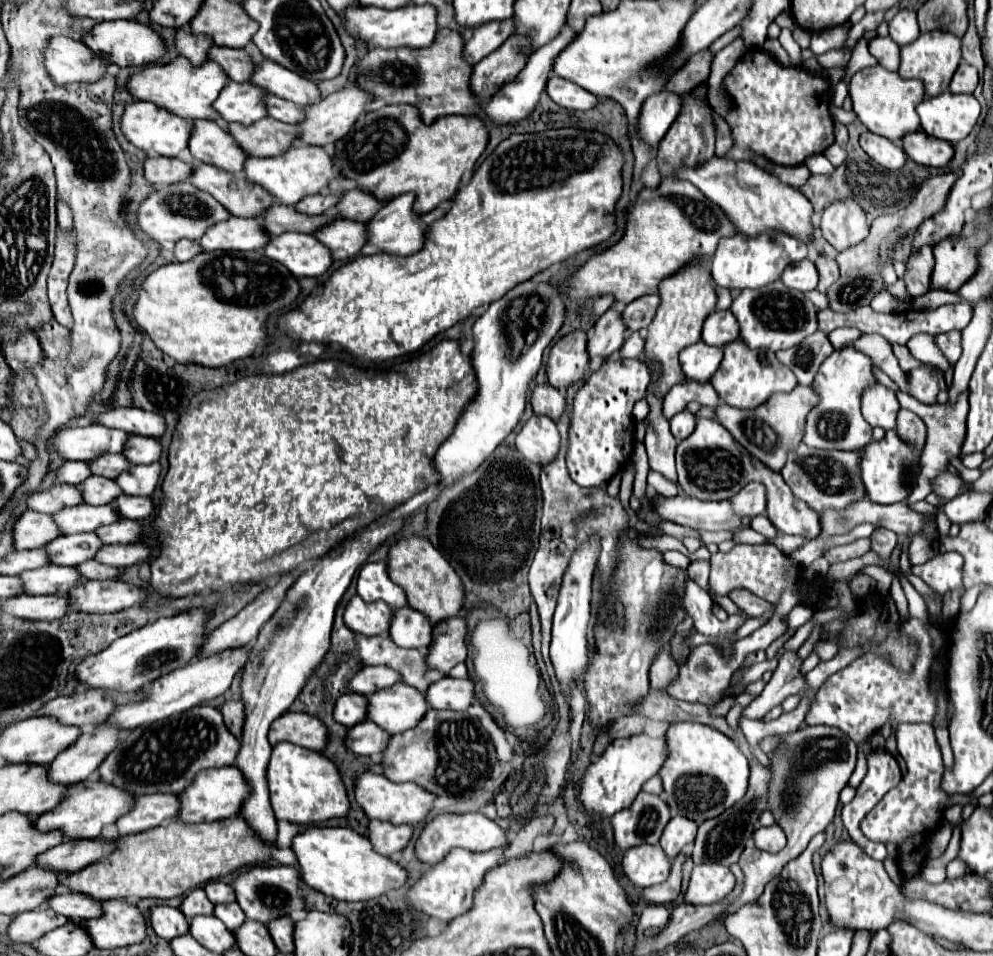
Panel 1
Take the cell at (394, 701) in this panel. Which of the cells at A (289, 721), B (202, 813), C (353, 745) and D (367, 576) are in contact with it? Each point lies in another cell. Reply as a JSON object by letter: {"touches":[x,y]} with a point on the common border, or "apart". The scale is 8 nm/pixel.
{"A":"apart","B":"apart","C":{"touches":[378,726]},"D":"apart"}

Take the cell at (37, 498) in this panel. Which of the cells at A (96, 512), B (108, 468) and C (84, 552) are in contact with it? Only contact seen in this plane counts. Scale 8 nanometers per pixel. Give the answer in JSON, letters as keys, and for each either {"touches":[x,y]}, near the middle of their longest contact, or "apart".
{"A":{"touches":[66,507]},"B":"apart","C":"apart"}

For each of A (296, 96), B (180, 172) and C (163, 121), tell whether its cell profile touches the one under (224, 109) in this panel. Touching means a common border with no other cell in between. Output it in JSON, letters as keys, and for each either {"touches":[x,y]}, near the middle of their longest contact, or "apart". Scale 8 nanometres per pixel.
{"A":{"touches":[257,86]},"B":"apart","C":"apart"}

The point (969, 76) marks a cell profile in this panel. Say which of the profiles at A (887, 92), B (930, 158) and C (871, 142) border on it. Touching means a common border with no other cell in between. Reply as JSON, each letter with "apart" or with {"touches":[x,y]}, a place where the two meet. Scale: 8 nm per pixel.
{"A":"apart","B":"apart","C":"apart"}

